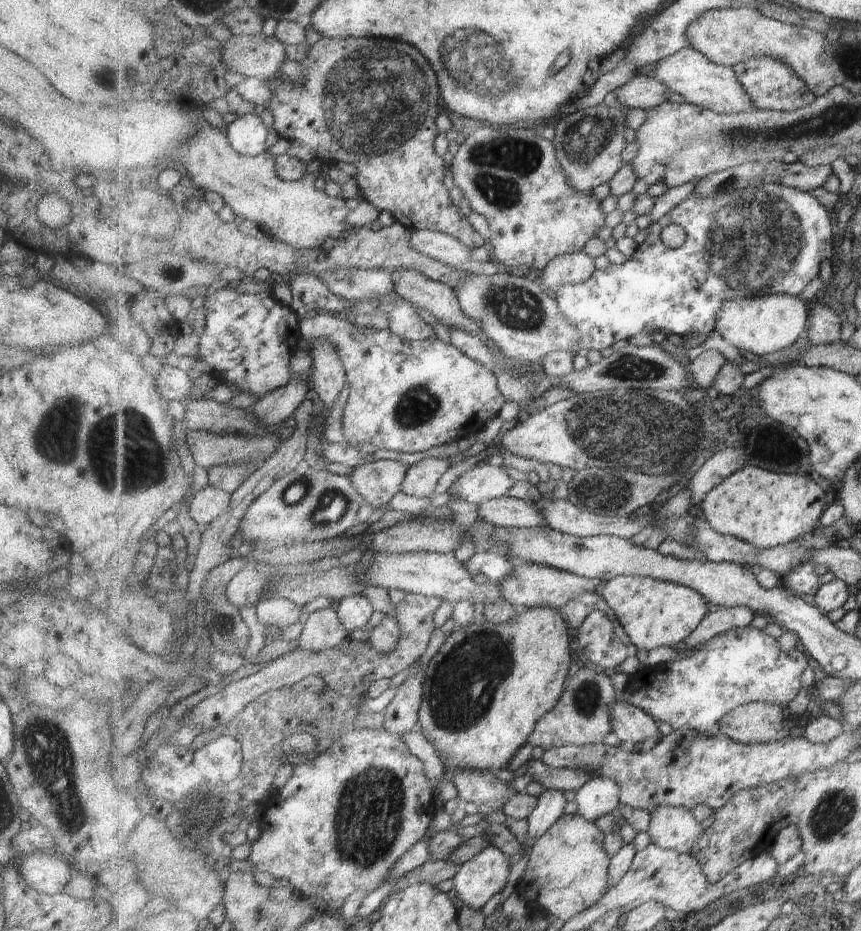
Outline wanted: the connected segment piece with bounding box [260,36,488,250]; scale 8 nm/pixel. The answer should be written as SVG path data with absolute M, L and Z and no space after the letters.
M322 36L307 53L306 59L299 62L302 65L302 84L283 76L266 79L269 80L272 97L260 108L272 113L272 127L277 135L290 142L296 140L306 144L322 162L331 158L333 146L333 164L340 160L356 168L356 177L353 178L357 178L363 199L380 211L390 211L395 222L403 224L410 231L429 229L447 233L471 250L488 244L477 230L473 230L467 216L463 216L449 198L452 185L449 172L433 146L439 132L437 114L443 114L445 108L441 83L429 60L411 44L375 37L343 39Z

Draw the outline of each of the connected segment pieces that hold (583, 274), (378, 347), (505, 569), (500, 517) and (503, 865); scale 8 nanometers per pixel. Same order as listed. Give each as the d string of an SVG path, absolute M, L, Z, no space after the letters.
M565 253L547 265L538 282L556 291L561 285L584 283L595 271L595 260L588 254Z
M328 314L300 319L301 337L331 337L346 370L349 400L343 411L343 436L349 444L371 444L375 449L397 452L425 452L435 446L451 444L453 439L477 434L485 423L499 415L506 398L498 386L496 374L449 342L410 341L384 330L361 330L350 318Z
M495 547L486 551L475 550L472 557L463 564L473 576L483 574L493 583L499 583L516 569L511 559L503 556L503 553Z
M501 497L483 501L477 506L479 519L496 527L533 528L546 525L535 502L516 497Z
M489 845L460 866L452 882L454 894L467 906L483 908L507 884L511 865L508 855L499 847Z

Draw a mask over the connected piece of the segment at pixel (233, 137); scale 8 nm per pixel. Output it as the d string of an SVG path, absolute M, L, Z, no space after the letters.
M258 111L238 116L225 133L231 146L241 154L257 156L267 150L268 128L261 122Z

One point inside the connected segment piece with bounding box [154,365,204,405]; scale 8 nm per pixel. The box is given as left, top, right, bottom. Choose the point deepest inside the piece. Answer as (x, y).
(174, 384)

